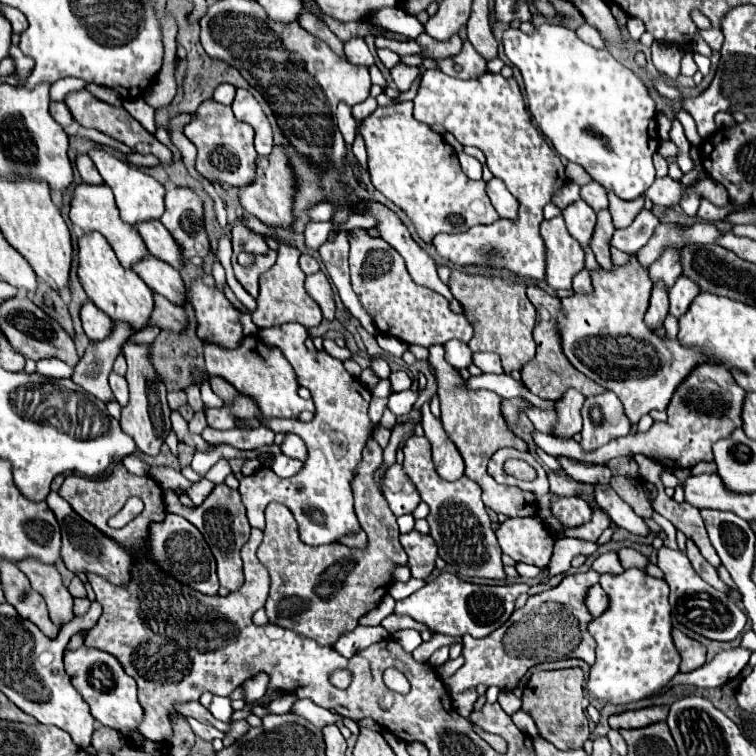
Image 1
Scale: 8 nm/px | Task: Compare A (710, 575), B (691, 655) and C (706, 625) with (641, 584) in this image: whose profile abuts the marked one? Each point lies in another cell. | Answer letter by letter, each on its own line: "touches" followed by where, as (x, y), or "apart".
A: apart
B: touches (675, 647)
C: touches (668, 596)

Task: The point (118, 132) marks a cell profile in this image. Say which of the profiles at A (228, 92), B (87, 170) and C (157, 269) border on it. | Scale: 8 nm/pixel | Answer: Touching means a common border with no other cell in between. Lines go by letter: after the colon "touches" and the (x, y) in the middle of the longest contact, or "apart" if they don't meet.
A: apart
B: apart
C: apart

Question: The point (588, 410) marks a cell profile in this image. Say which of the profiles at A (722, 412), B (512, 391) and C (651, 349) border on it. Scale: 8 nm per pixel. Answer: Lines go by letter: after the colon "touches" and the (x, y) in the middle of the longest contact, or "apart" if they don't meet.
A: touches (602, 444)
B: apart
C: touches (621, 404)

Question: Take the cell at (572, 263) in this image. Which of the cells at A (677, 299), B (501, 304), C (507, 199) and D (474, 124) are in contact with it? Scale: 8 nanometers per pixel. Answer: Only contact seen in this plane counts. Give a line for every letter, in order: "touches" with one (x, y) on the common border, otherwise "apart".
A: apart
B: apart
C: apart
D: touches (544, 249)

